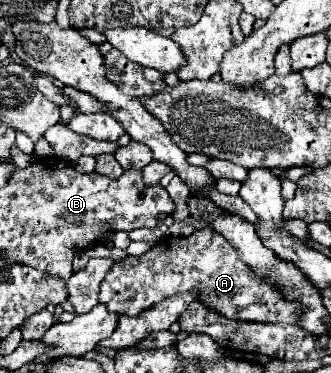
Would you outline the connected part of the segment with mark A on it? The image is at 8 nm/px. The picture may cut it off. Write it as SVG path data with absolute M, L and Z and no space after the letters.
M201 228L185 238L163 238L145 254L125 256L115 262L99 286L99 302L111 312L135 316L151 304L187 290L197 290L199 300L205 300L209 308L235 320L295 324L295 312L299 312L299 304L285 302L279 290L259 280L259 276L239 260L235 248L211 228Z

